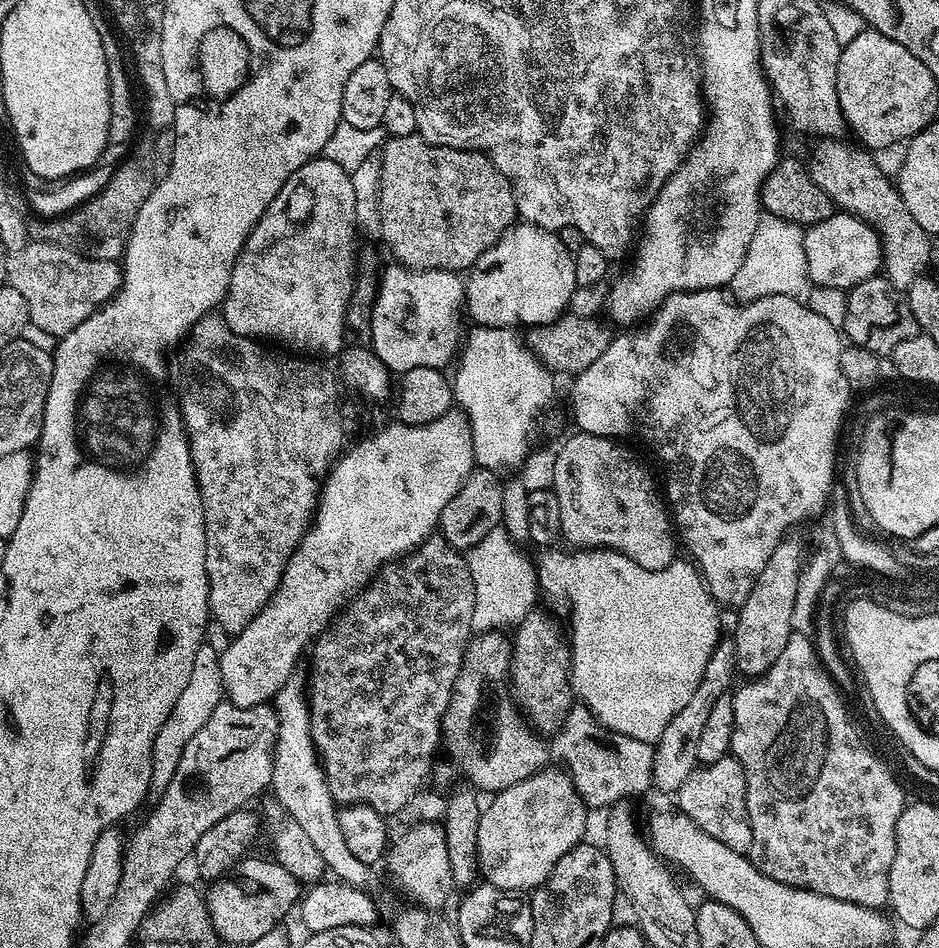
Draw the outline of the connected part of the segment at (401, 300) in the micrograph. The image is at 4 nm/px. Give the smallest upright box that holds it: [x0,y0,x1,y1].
[370,267,464,374]

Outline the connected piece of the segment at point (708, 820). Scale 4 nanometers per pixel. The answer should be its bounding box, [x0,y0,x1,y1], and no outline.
[676,756,753,853]

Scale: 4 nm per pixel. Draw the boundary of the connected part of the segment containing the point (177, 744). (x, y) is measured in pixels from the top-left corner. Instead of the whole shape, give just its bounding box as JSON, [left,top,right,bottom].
[153,654,224,790]

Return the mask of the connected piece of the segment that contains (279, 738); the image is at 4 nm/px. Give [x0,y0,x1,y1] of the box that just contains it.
[271,682,338,824]

